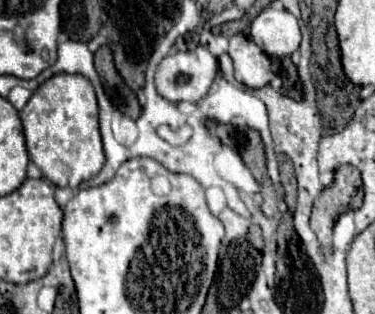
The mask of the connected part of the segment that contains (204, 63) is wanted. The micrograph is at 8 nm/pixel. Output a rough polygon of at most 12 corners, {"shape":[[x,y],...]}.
{"shape":[[199,45],[167,55],[157,93],[197,103],[217,75],[215,55]]}

